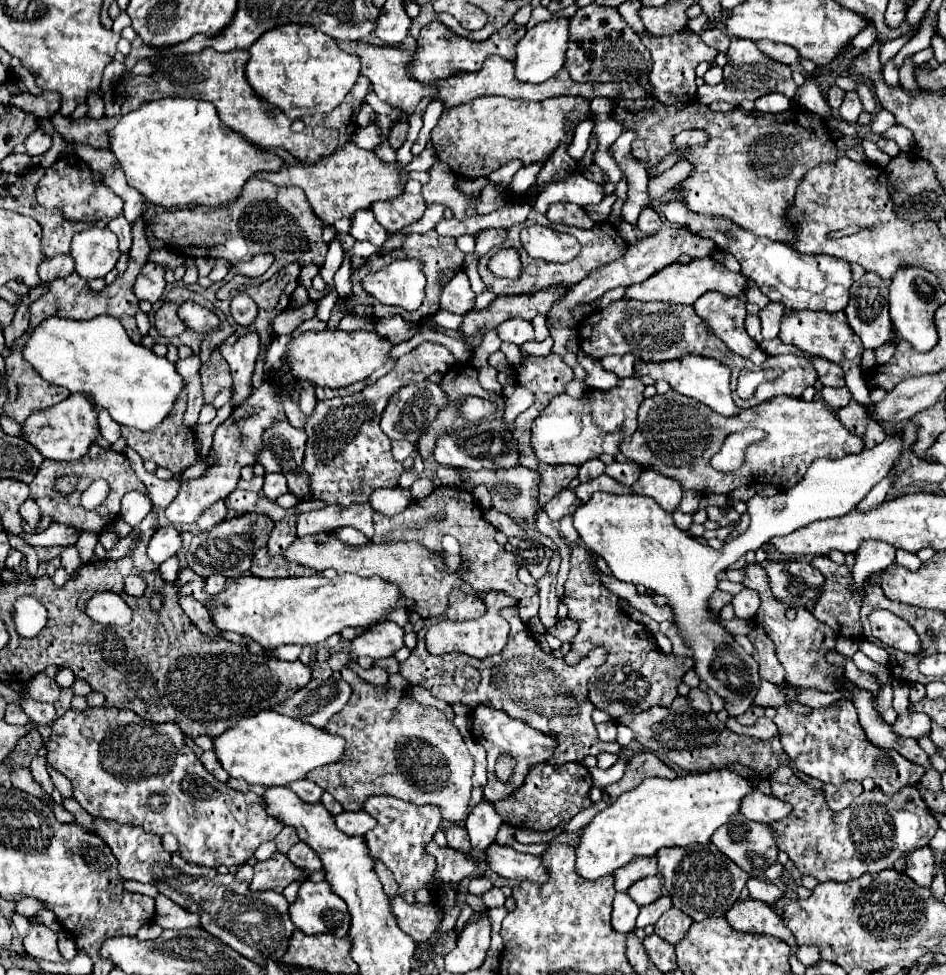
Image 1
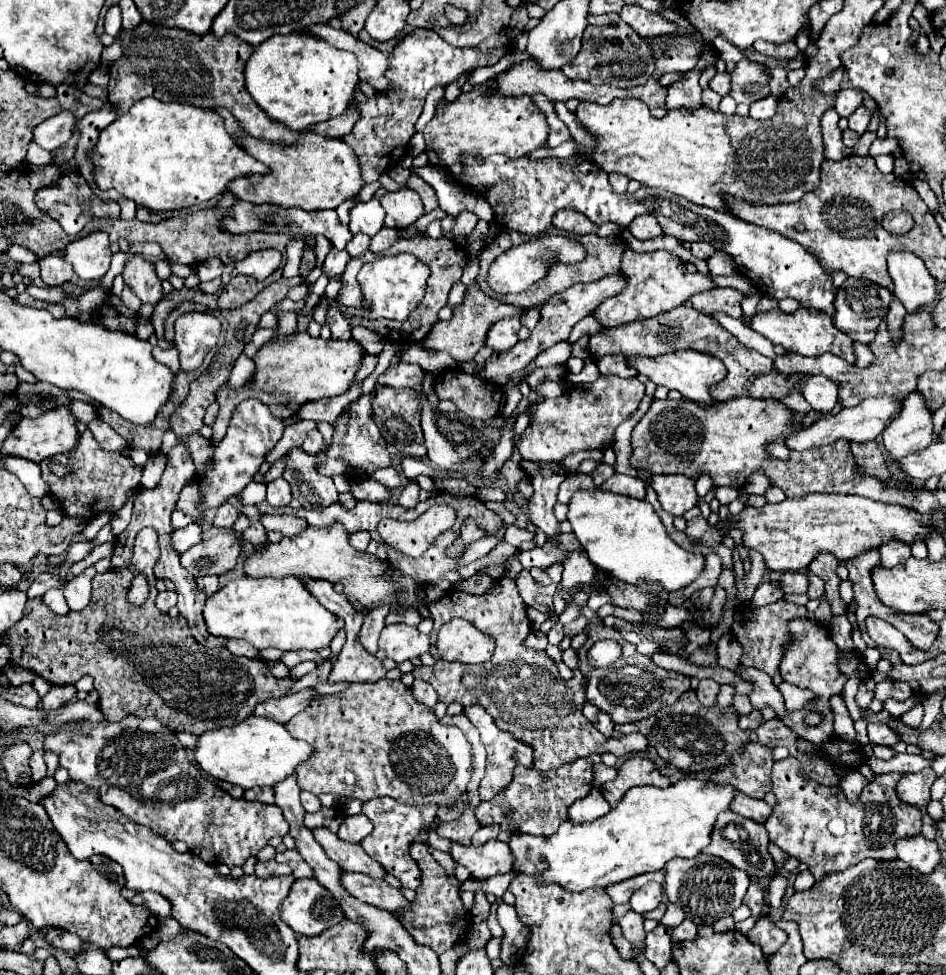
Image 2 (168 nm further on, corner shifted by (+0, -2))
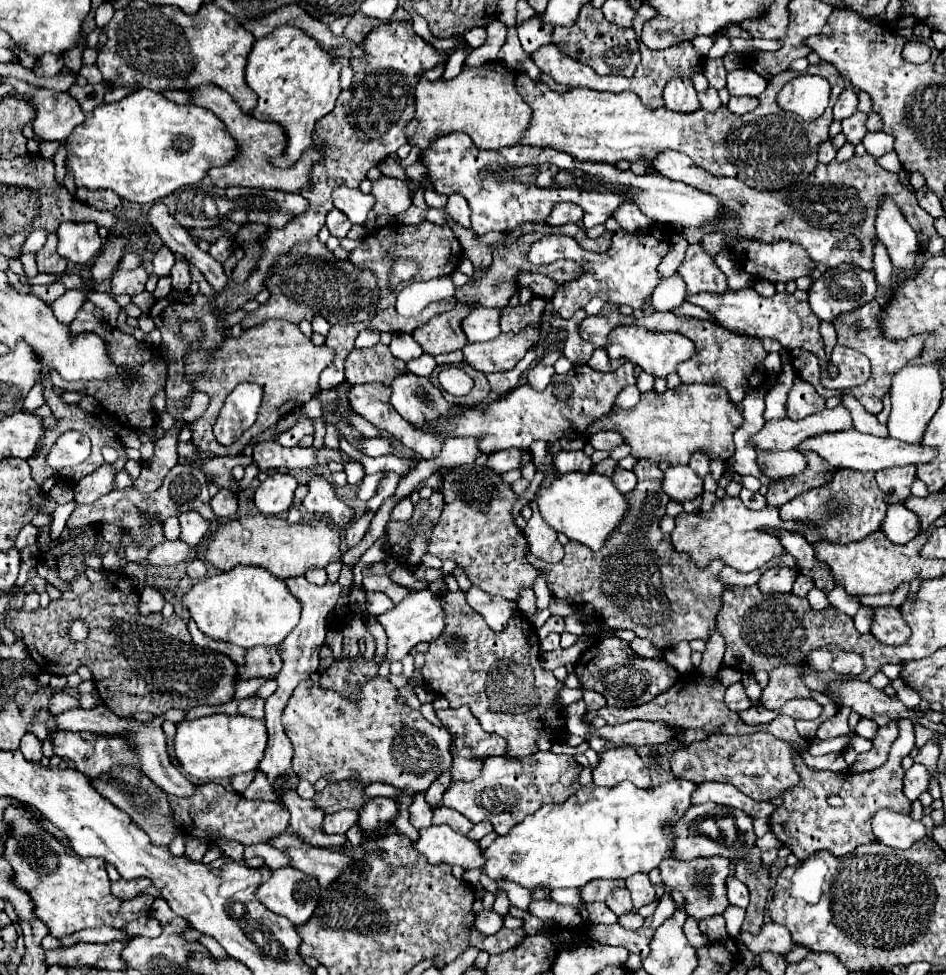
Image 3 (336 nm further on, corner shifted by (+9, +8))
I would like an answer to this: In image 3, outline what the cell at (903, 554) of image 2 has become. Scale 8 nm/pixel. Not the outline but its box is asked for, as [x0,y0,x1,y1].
[881,504,919,544]

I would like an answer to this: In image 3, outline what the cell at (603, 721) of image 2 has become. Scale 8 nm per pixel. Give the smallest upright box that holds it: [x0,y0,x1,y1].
[583,690,605,710]

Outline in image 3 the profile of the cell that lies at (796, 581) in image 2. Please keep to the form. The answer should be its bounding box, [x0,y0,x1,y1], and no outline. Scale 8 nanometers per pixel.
[793,574,813,596]

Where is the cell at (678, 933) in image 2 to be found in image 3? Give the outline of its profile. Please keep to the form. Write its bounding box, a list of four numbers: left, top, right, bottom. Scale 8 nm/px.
[683,916,709,948]

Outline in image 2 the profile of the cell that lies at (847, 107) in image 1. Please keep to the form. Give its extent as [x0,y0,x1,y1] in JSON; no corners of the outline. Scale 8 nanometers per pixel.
[848,106,870,134]

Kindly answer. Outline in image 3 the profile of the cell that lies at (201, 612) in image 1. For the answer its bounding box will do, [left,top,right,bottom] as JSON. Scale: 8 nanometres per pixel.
[241,646,281,678]

